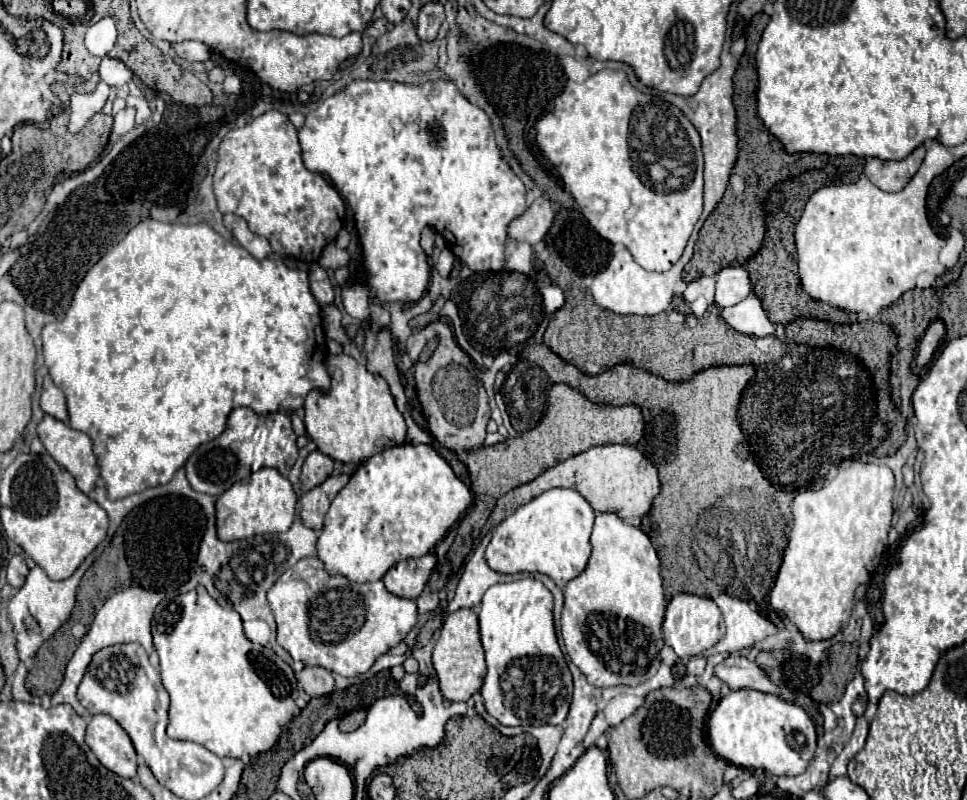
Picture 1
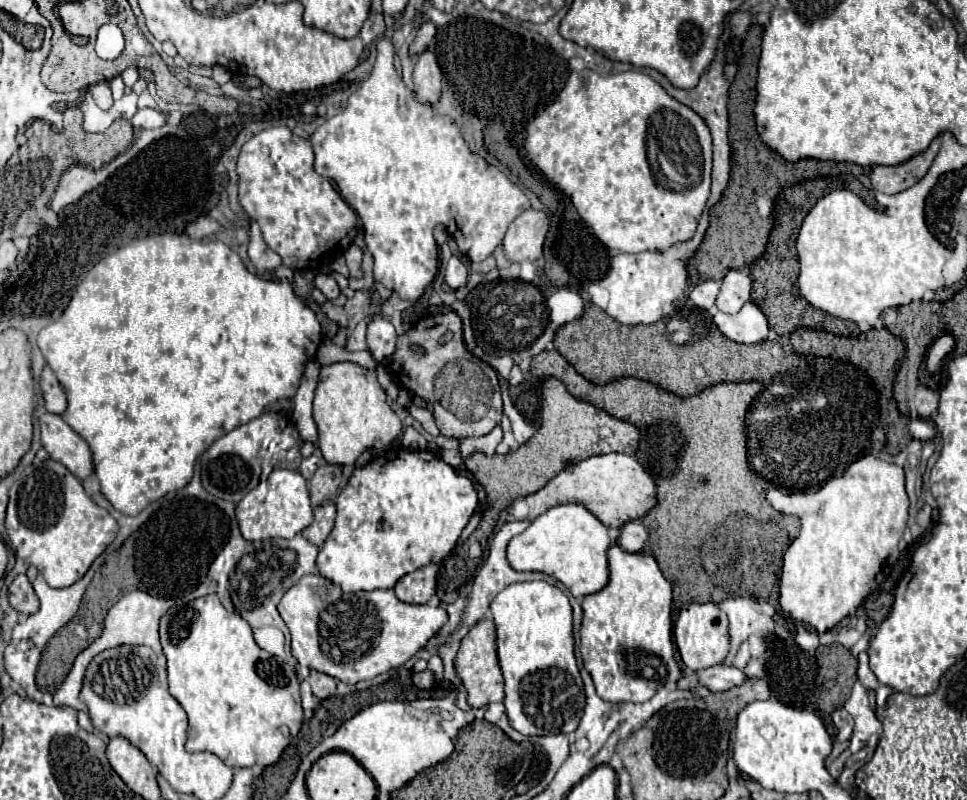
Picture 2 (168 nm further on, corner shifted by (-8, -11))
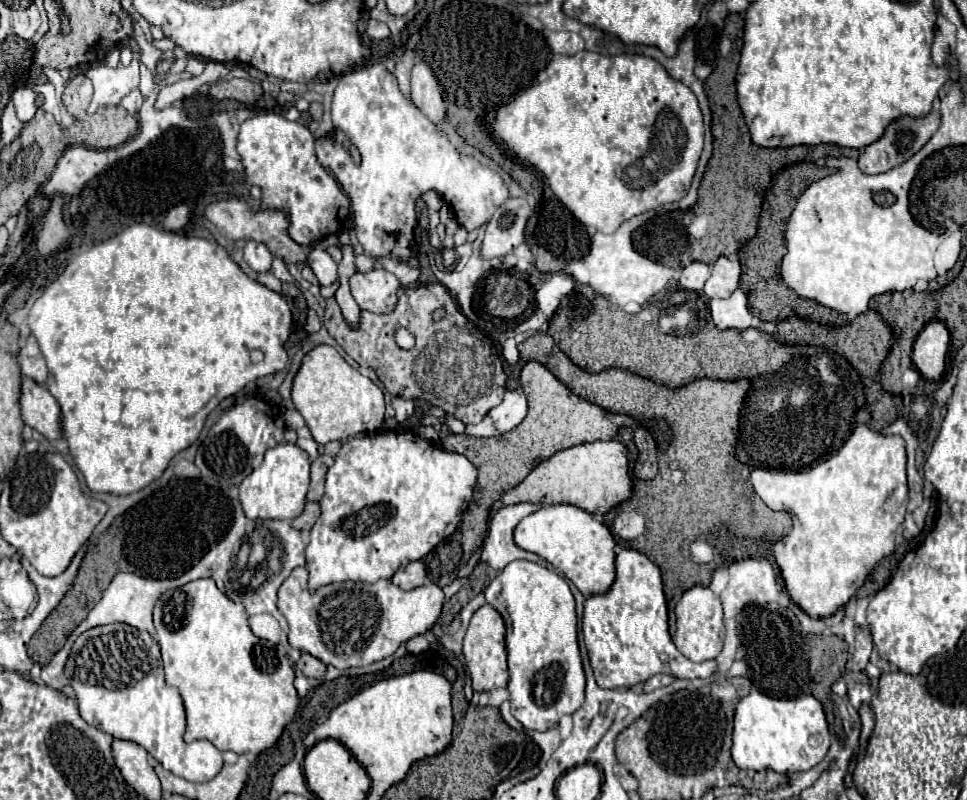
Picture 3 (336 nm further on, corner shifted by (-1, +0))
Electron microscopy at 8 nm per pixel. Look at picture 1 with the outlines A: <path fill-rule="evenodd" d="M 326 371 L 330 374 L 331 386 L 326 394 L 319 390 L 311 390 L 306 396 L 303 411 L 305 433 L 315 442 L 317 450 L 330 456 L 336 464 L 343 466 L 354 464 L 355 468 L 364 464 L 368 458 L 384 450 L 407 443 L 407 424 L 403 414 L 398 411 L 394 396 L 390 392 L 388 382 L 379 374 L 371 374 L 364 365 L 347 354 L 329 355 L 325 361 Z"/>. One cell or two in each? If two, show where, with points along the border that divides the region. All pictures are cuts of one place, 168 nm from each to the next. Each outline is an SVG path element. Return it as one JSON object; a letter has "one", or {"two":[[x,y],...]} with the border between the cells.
{"A":"one"}

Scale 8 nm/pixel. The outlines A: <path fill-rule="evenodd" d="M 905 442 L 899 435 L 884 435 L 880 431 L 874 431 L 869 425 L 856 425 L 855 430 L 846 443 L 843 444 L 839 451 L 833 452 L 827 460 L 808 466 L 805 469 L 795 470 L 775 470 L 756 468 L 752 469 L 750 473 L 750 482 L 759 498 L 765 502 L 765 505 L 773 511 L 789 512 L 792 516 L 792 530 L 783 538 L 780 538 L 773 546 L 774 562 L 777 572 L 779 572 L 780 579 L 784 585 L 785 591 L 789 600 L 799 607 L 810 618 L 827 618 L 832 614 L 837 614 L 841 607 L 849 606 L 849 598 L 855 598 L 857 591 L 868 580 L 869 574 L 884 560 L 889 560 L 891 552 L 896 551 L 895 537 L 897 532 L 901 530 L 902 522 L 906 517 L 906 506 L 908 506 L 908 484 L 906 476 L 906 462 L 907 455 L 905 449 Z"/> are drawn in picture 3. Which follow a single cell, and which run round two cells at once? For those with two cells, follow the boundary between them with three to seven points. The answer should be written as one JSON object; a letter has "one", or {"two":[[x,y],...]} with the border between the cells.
{"A":"one"}

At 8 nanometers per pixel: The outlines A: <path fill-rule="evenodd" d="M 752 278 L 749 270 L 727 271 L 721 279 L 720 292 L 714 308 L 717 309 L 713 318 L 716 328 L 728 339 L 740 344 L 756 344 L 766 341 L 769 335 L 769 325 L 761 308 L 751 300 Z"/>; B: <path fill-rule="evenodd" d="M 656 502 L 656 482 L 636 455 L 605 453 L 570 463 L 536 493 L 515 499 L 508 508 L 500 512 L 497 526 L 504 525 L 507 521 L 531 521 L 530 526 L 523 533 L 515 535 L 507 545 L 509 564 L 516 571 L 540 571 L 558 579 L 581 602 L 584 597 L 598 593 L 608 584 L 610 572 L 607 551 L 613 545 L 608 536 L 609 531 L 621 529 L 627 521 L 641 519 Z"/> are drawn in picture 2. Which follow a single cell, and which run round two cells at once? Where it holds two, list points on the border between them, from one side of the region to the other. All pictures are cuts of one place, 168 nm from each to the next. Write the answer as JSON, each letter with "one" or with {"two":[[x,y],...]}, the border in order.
{"A":{"two":[[750,300],[736,312],[717,311]]},"B":{"two":[[531,522],[552,506],[574,502],[585,506],[609,530]]}}

